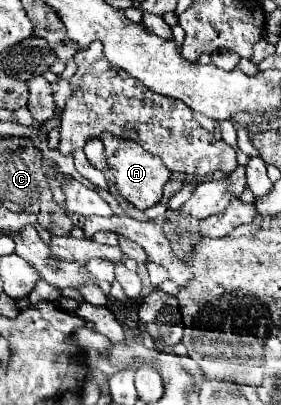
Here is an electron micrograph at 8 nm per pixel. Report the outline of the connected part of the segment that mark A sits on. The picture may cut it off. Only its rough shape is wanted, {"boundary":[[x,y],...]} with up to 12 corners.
{"boundary":[[102,133],[118,193],[138,209],[162,199],[170,171],[134,141]]}

